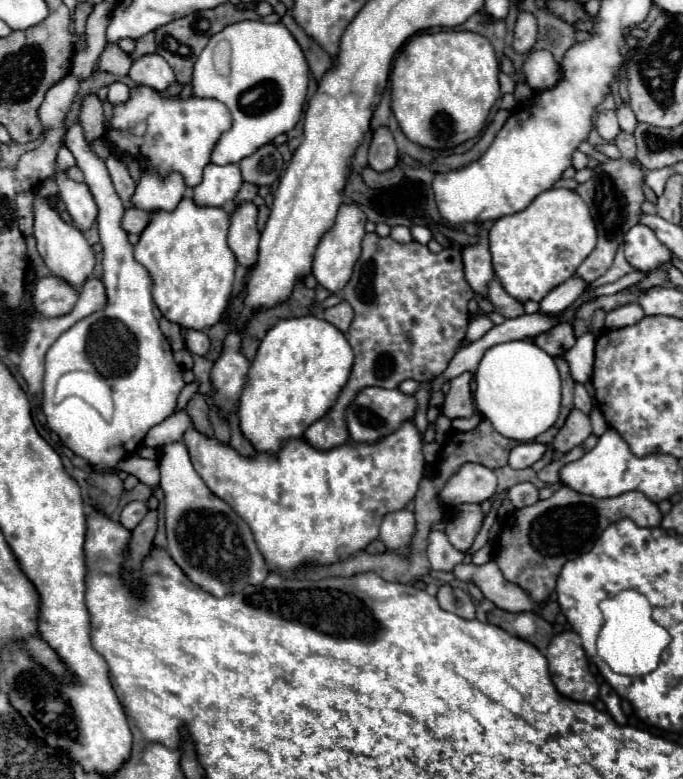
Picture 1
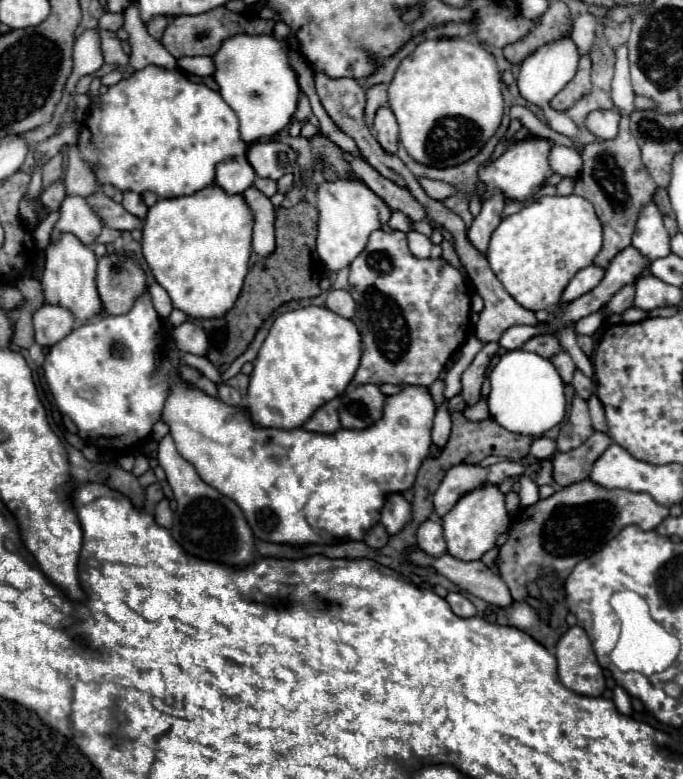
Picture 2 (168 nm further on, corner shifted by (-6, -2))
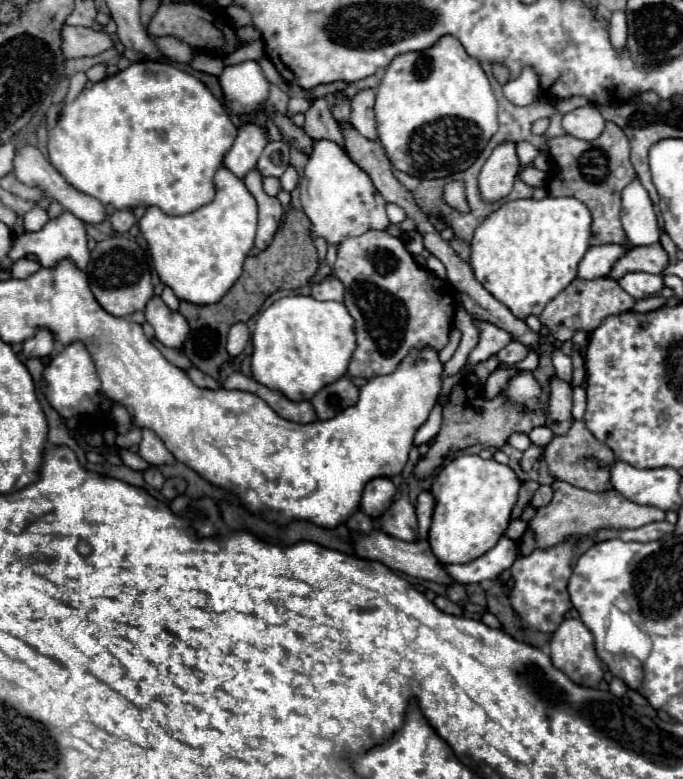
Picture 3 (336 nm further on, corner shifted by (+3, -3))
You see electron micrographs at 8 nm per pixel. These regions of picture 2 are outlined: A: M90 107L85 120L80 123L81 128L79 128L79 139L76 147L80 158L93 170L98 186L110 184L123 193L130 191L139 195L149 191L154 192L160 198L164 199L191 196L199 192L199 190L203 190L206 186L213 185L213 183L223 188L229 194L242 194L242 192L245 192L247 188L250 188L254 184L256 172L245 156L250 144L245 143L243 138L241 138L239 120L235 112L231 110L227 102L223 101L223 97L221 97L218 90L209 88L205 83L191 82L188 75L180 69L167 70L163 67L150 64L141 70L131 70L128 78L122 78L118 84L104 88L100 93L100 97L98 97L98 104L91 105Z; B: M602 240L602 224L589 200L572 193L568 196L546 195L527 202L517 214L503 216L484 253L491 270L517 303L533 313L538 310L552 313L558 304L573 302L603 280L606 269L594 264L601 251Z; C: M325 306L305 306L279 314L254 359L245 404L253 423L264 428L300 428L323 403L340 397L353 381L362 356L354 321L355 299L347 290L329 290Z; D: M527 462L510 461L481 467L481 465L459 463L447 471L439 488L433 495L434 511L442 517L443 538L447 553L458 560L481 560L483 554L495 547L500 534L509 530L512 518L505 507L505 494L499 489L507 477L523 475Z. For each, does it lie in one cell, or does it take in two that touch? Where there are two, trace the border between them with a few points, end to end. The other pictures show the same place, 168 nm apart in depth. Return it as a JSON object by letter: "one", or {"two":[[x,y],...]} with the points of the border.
{"A":{"two":[[244,156],[223,160],[215,168],[214,182]]},"B":{"two":[[593,264],[591,263],[583,267],[568,282],[560,295],[561,303]]},"C":{"two":[[325,306],[340,315],[353,319]]},"D":{"two":[[498,486],[494,483],[487,483],[470,489],[442,517]]}}

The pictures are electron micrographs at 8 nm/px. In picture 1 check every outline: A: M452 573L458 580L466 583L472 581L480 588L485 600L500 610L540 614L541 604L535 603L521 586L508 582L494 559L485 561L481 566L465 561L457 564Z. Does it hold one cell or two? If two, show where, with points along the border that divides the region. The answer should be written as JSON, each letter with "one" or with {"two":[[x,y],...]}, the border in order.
{"A":"one"}

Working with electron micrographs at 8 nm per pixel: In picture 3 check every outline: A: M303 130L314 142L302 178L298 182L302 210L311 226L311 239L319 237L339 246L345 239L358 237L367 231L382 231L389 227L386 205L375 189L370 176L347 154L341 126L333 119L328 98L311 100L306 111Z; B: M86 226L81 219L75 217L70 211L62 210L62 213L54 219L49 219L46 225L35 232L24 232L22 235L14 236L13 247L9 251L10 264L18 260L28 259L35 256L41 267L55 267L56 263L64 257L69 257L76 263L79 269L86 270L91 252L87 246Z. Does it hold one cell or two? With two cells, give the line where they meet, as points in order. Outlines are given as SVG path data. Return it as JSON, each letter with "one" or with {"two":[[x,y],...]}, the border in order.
{"A":{"two":[[313,141],[318,139],[332,140],[344,149]]},"B":"one"}

